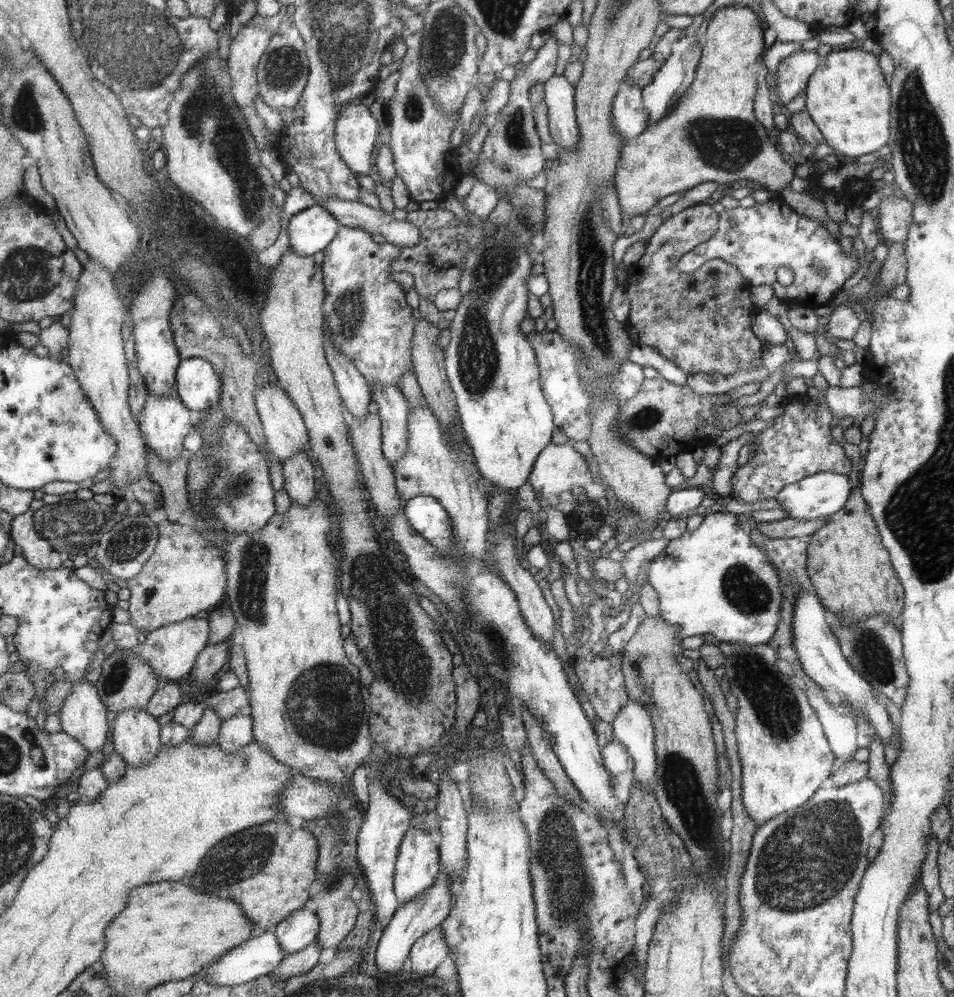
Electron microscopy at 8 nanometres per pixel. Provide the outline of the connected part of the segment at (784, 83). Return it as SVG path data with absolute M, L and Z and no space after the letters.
M813 51L795 52L787 56L777 68L777 94L783 103L790 103L805 92L812 73L820 66L820 56Z

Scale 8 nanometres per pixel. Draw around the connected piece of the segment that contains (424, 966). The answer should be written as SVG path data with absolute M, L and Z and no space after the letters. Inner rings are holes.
M438 925L437 928L426 933L414 943L408 961L411 962L415 978L420 976L432 977L432 974L449 954L449 947L443 935L444 931L442 925Z

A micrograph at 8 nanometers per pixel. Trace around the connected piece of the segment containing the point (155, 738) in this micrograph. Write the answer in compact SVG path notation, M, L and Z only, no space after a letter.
M129 708L114 718L114 751L124 757L127 766L142 766L156 758L164 746L156 717L144 708Z

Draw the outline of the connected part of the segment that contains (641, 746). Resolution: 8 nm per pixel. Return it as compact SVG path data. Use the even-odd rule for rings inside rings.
M630 700L611 725L613 736L628 749L633 758L634 782L640 783L644 789L650 788L648 784L657 777L657 756L655 728L648 711L635 700Z

